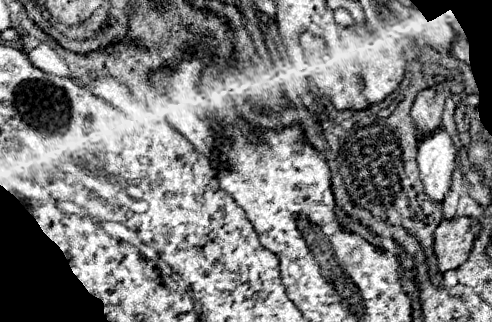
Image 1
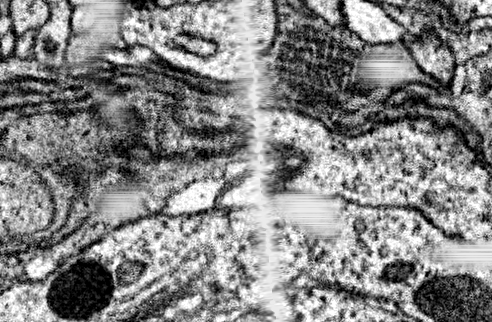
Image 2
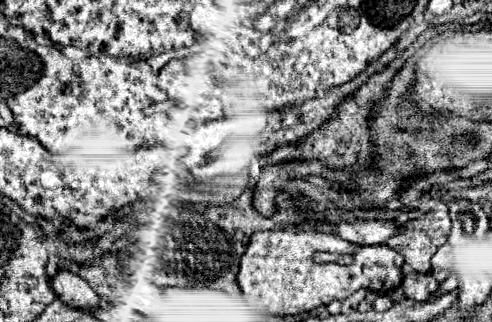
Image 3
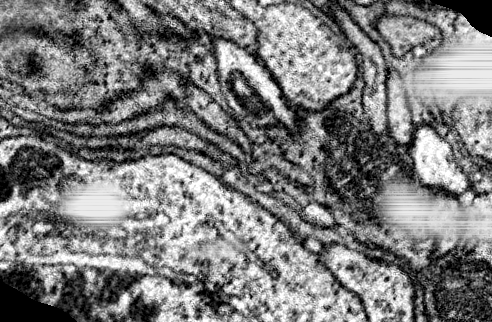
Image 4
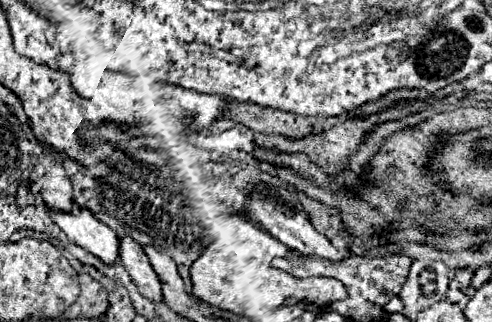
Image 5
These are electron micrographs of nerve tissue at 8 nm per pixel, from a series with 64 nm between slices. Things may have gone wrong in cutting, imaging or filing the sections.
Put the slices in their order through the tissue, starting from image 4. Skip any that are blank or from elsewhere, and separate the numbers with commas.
4, 5, 3, 2, 1

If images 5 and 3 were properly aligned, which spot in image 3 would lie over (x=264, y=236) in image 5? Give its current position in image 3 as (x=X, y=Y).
(x=301, y=235)

